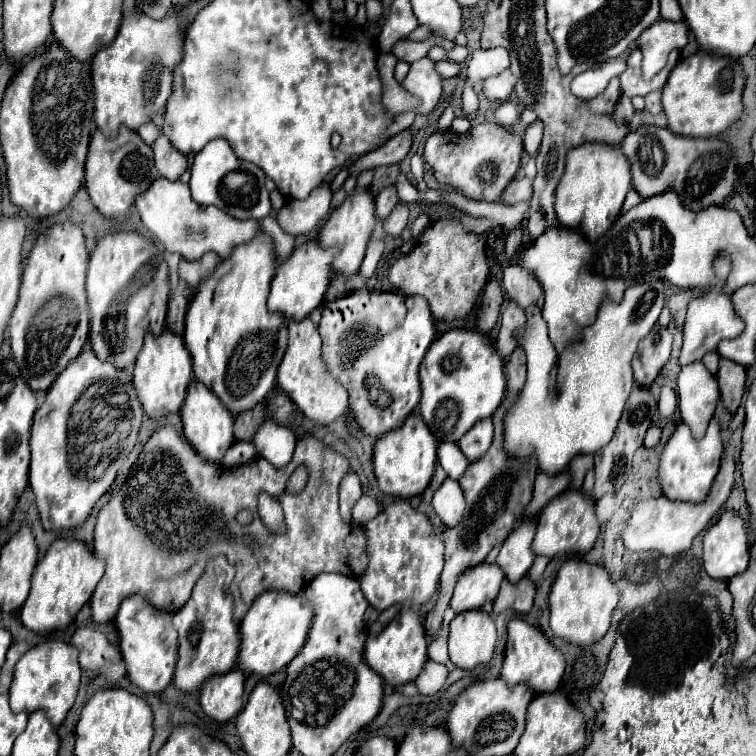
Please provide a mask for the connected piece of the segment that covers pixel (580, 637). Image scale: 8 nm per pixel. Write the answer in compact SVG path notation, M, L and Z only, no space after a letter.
M566 561L560 567L556 581L550 589L550 629L556 637L566 639L568 643L592 645L606 635L618 599L618 587L602 565Z

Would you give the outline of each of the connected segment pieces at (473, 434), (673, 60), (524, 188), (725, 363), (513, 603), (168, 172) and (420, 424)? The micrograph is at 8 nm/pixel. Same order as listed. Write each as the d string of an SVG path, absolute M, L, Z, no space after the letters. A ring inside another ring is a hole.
M484 419L484 421L476 423L464 435L464 439L460 439L458 447L466 455L466 459L472 463L472 461L480 459L488 451L490 443L492 443L492 419Z
M634 49L630 53L630 57L628 57L628 69L620 75L622 95L634 97L634 95L648 95L652 91L660 91L664 87L664 83L666 83L666 77L672 71L672 67L678 63L678 57L680 57L680 53L672 51L670 57L668 57L666 67L656 77L652 77L650 81L644 81L642 79L642 71L640 71L640 51Z
M522 177L522 179L514 179L506 191L502 193L502 203L504 205L516 205L520 201L528 201L532 197L532 179Z
M720 359L718 373L716 373L718 385L720 385L720 399L728 413L736 413L742 395L744 395L744 381L746 381L746 369L742 365L736 365L728 359Z
M528 575L522 577L518 583L510 583L508 579L504 579L500 593L494 601L494 615L506 609L516 613L528 613L532 609L534 593L536 593L536 583L530 581Z
M160 133L158 139L152 143L152 151L154 151L154 165L162 177L176 181L188 169L186 157L170 145L164 133Z
M410 413L408 419L398 429L384 433L374 445L374 473L380 491L400 499L410 499L420 495L428 487L434 475L436 449L438 443L434 435L428 431L428 425L420 419L418 413Z

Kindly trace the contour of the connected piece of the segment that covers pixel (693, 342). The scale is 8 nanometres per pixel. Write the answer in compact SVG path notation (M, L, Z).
M710 287L702 297L690 301L682 331L684 331L684 345L680 351L680 365L690 365L694 361L700 361L706 353L714 351L720 341L736 339L744 331L744 321L736 315L730 295Z

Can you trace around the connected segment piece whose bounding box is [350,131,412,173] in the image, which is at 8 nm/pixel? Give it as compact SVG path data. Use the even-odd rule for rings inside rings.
M402 131L398 135L394 135L390 141L386 141L382 147L362 155L354 165L350 165L350 171L364 171L364 169L374 169L380 165L392 165L392 163L400 163L406 153L410 151L412 145L412 135L410 131Z

